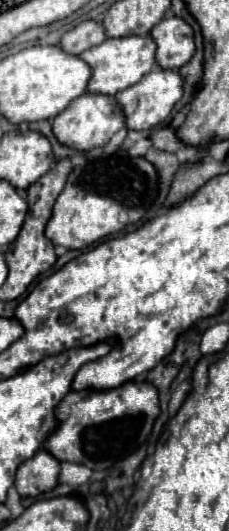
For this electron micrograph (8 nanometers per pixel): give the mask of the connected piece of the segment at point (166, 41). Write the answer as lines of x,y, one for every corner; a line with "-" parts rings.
176,16
160,20
150,30
150,38
156,42
156,64
162,70
182,68
194,54
192,28

